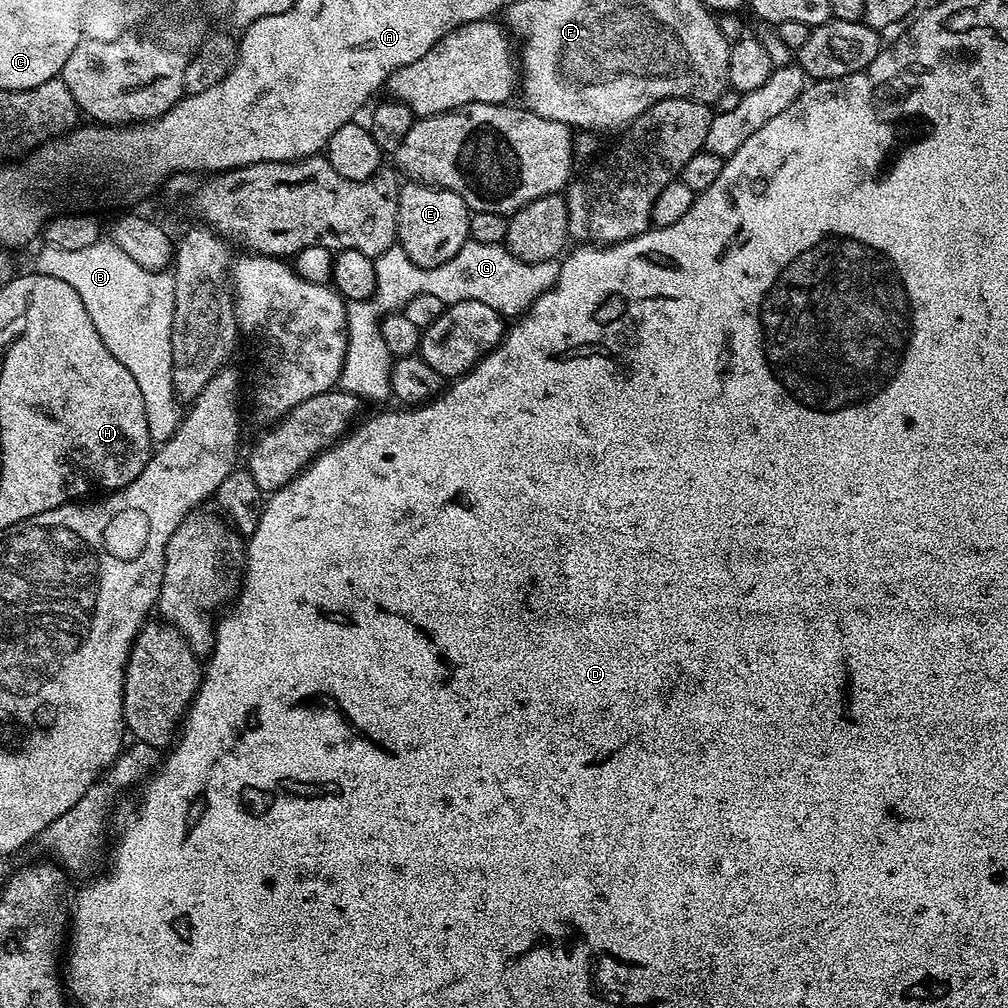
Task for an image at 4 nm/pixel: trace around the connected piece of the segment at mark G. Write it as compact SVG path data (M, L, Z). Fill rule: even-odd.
M469 239L467 244L442 266L423 268L415 264L399 246L386 249L376 261L376 312L362 312L366 328L372 328L374 340L380 332L381 319L399 313L418 294L434 294L447 306L463 300L486 302L505 318L516 318L528 311L528 307L542 294L556 287L560 273L560 260L547 260L527 264L510 254L504 244L487 244Z

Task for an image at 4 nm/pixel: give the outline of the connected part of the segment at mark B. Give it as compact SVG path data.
M111 242L86 246L83 250L42 248L36 256L35 271L74 286L74 294L82 298L82 306L86 306L86 314L90 314L98 338L102 338L106 350L134 374L134 382L138 382L138 390L142 390L146 430L153 445L164 444L180 427L182 419L182 404L172 381L173 273L144 270L130 254L122 254Z

